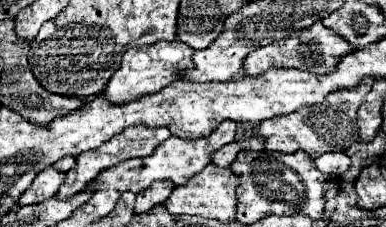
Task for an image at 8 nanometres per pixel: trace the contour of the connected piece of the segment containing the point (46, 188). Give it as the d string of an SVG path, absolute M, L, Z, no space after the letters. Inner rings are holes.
M45 167L41 171L41 175L37 175L37 179L33 179L29 191L25 191L25 195L21 195L19 205L35 205L35 203L41 203L43 199L53 197L59 191L63 179L65 179L65 173L59 173L53 167Z

